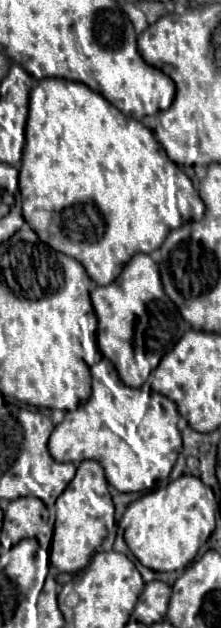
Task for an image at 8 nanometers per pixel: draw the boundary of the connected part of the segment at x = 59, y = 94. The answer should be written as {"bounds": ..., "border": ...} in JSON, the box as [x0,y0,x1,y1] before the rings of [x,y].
{"bounds":[19,78,205,286],"border":[[[45,78],[31,90],[19,190],[27,222],[31,222],[37,210],[49,212],[51,220],[47,228],[33,224],[39,238],[53,250],[81,262],[99,286],[113,282],[133,254],[151,254],[171,230],[184,222],[201,220],[205,213],[205,205],[196,195],[192,181],[161,150],[149,128],[139,120],[127,118],[89,86],[63,78]]]}

